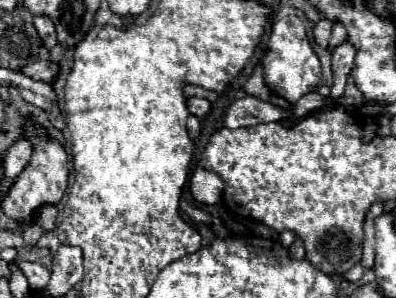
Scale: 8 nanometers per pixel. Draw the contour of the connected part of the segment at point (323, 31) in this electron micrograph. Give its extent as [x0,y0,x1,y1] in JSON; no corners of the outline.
[313,19,333,47]

